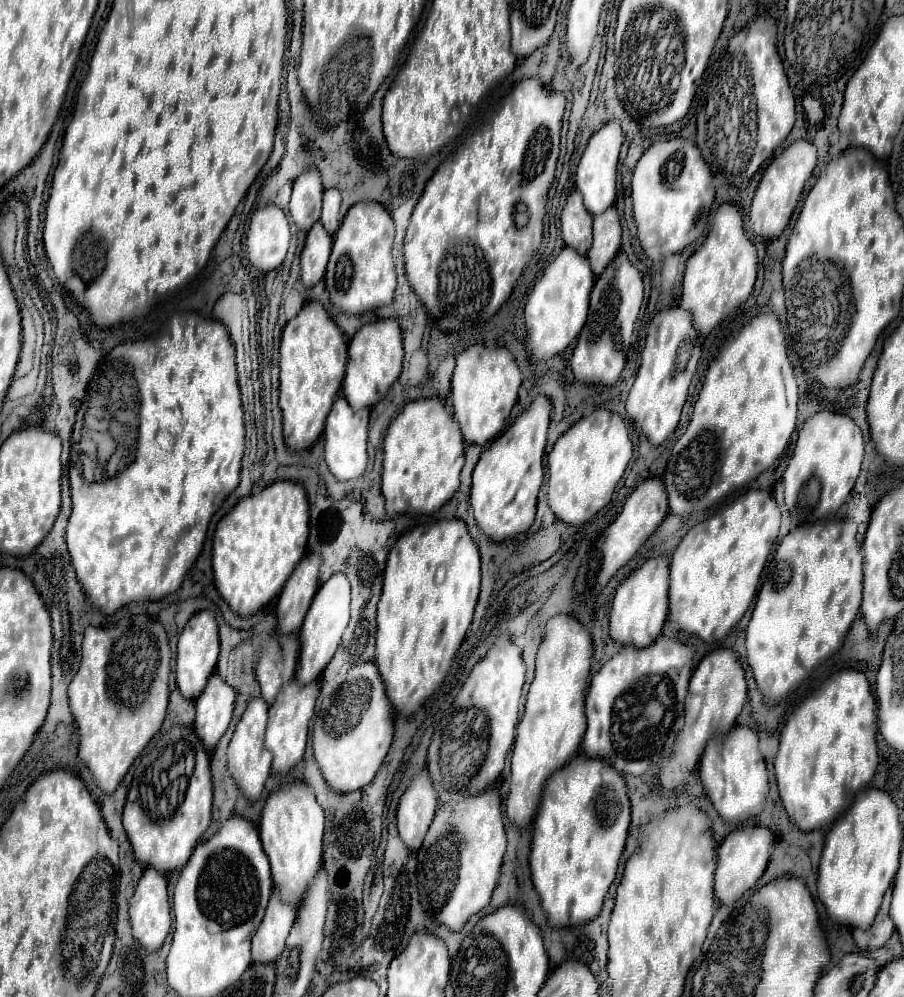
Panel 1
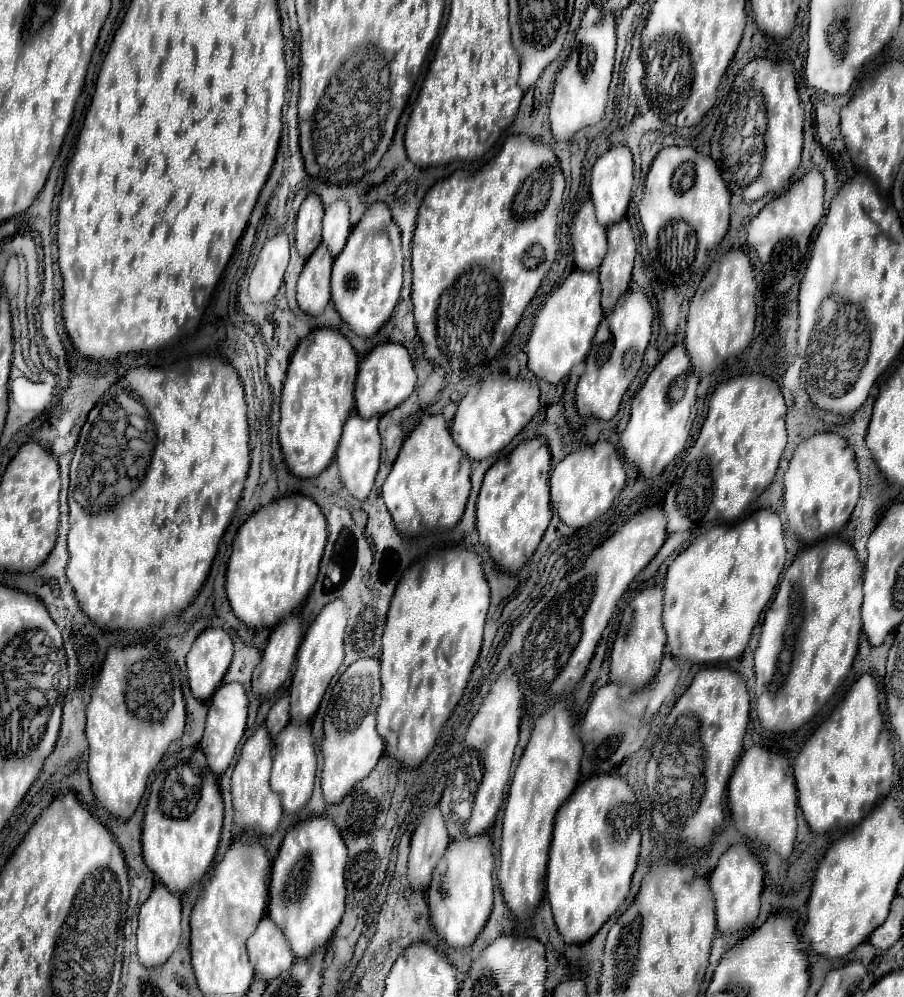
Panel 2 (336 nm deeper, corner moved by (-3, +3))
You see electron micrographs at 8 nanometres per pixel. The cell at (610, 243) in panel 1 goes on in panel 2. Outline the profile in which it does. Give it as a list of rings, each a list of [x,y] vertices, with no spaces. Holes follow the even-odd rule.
[[[620,221],[608,227],[608,251],[604,263],[600,267],[600,283],[602,283],[602,309],[610,313],[630,287],[632,265],[636,257],[634,233],[628,221]]]

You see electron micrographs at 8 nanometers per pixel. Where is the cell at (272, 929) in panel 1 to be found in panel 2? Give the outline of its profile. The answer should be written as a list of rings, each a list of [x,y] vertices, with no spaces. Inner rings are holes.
[[[262,917],[258,929],[250,935],[248,955],[256,971],[256,977],[264,981],[276,979],[280,973],[288,971],[290,965],[294,963],[284,933],[280,933],[280,929],[276,929],[276,925],[272,925],[268,917]]]

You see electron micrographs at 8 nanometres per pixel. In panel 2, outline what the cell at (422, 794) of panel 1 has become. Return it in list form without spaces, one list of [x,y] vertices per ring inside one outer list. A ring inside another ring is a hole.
[[[438,807],[424,813],[420,825],[416,827],[410,843],[408,857],[408,881],[412,889],[426,891],[432,881],[432,871],[438,865],[450,843],[442,813]]]

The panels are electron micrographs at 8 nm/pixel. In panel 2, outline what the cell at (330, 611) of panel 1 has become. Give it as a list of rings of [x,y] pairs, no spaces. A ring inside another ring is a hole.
[[[344,601],[328,603],[316,621],[306,631],[306,637],[298,649],[296,671],[290,685],[290,719],[292,723],[310,723],[318,705],[328,689],[330,679],[336,675],[344,661],[344,629],[346,629],[346,605]]]

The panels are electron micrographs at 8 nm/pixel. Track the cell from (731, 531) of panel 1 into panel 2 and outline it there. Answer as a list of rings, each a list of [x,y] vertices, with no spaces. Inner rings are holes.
[[[760,509],[746,517],[742,523],[724,527],[716,525],[702,533],[686,551],[682,551],[670,565],[664,583],[664,631],[666,647],[674,657],[692,663],[730,661],[742,655],[748,645],[750,633],[756,627],[760,613],[768,607],[786,563],[784,527],[772,509]]]

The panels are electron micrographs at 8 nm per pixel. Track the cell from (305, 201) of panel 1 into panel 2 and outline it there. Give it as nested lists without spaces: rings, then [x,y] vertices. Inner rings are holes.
[[[310,193],[300,207],[296,221],[296,249],[302,259],[308,259],[322,241],[324,205],[318,195]]]

